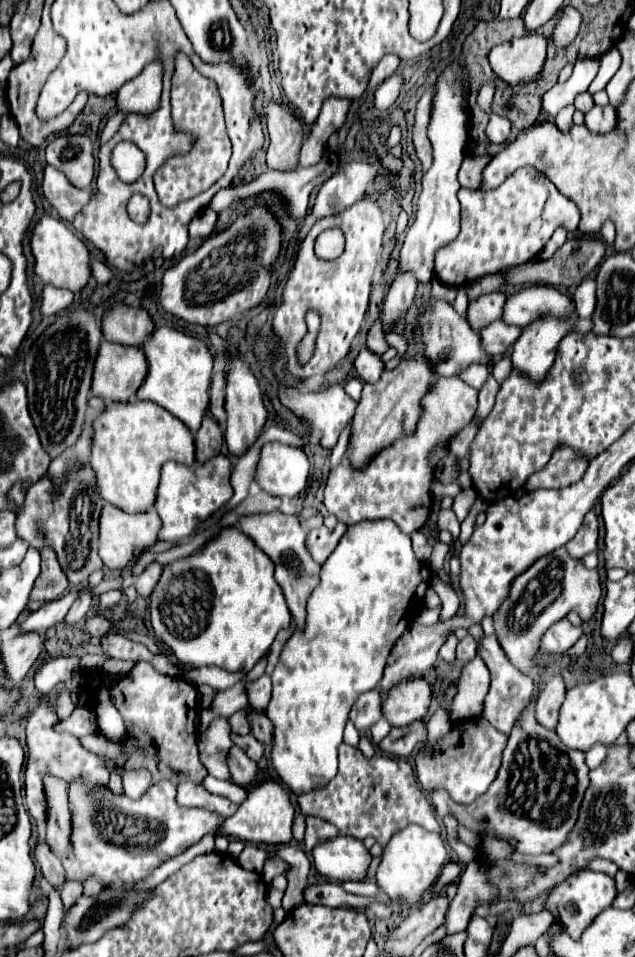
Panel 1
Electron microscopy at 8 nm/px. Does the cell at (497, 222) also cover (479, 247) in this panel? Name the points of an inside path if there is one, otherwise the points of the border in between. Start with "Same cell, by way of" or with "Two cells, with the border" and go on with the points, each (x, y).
Same cell, by way of (490, 236)

